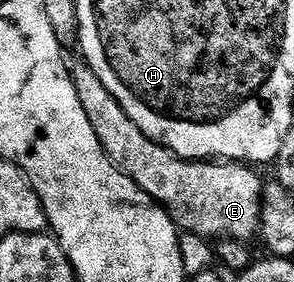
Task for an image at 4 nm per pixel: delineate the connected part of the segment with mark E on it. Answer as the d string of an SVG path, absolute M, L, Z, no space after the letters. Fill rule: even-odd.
M90 66L74 67L73 77L81 108L85 108L85 116L89 116L89 124L93 124L93 132L97 132L97 140L111 157L111 163L159 203L180 231L199 234L208 240L245 243L260 233L265 182L259 179L255 171L258 169L242 162L178 158L166 146L158 146L152 138L144 136Z

